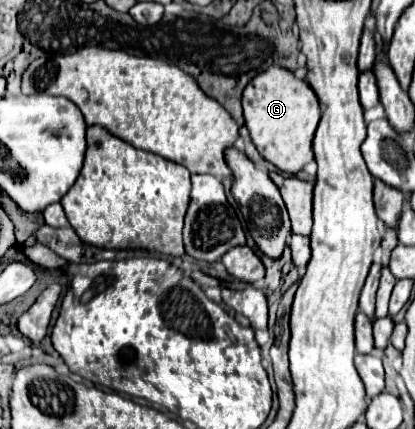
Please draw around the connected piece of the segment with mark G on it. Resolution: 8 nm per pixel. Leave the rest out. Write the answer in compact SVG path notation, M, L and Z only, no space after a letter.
M272 65L246 85L242 105L252 143L266 161L284 173L298 173L314 159L312 139L320 121L320 107L316 93L306 81L296 79L286 67Z

